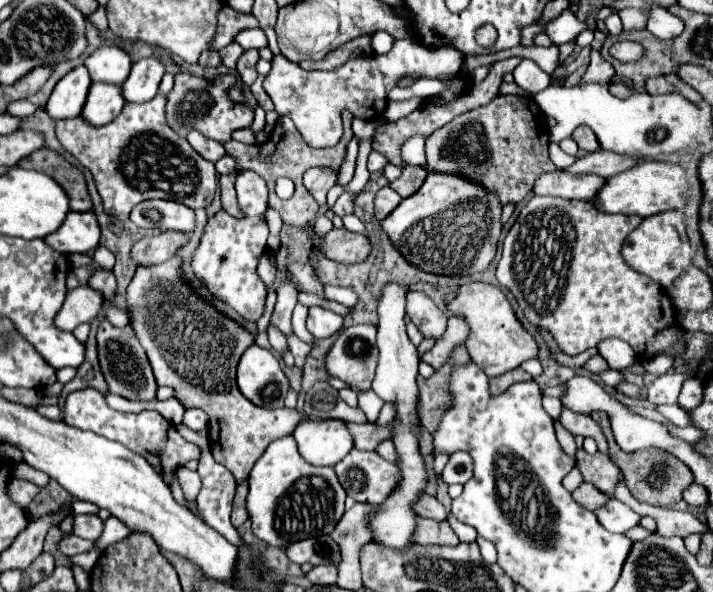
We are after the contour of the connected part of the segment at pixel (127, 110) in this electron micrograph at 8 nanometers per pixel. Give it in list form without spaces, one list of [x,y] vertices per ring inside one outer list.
[[[165,94],[145,104],[125,104],[123,112],[105,126],[91,126],[83,116],[57,120],[57,138],[95,178],[103,208],[117,220],[127,220],[135,204],[161,198],[193,210],[207,208],[215,196],[217,172],[213,162],[199,156],[165,120]]]

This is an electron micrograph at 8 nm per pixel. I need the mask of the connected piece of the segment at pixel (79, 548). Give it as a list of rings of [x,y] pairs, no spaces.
[[[69,534],[65,540],[61,540],[61,544],[59,544],[59,550],[63,552],[63,554],[69,554],[69,556],[75,556],[75,554],[81,554],[81,552],[89,552],[89,550],[93,550],[95,548],[95,544],[93,542],[89,542],[89,540],[81,540],[81,538],[77,538],[75,534]]]

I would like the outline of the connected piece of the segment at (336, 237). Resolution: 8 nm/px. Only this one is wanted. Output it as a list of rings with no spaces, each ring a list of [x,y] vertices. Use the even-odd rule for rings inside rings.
[[[333,228],[331,232],[327,232],[321,238],[311,236],[311,242],[315,248],[319,248],[323,252],[323,256],[327,256],[335,262],[341,262],[341,264],[365,262],[371,252],[369,240],[347,228]]]

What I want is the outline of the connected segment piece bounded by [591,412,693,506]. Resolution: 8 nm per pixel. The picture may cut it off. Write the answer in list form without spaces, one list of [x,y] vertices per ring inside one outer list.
[[[593,412],[591,418],[595,418],[597,424],[603,428],[603,434],[609,442],[609,456],[619,466],[619,470],[625,474],[625,482],[627,482],[631,494],[639,502],[647,502],[651,506],[669,506],[669,504],[675,504],[681,500],[683,490],[693,482],[691,470],[681,460],[677,460],[673,454],[667,454],[659,448],[647,448],[647,450],[627,454],[617,446],[613,432],[611,432],[611,426],[609,426],[609,418],[605,416],[605,412]]]

